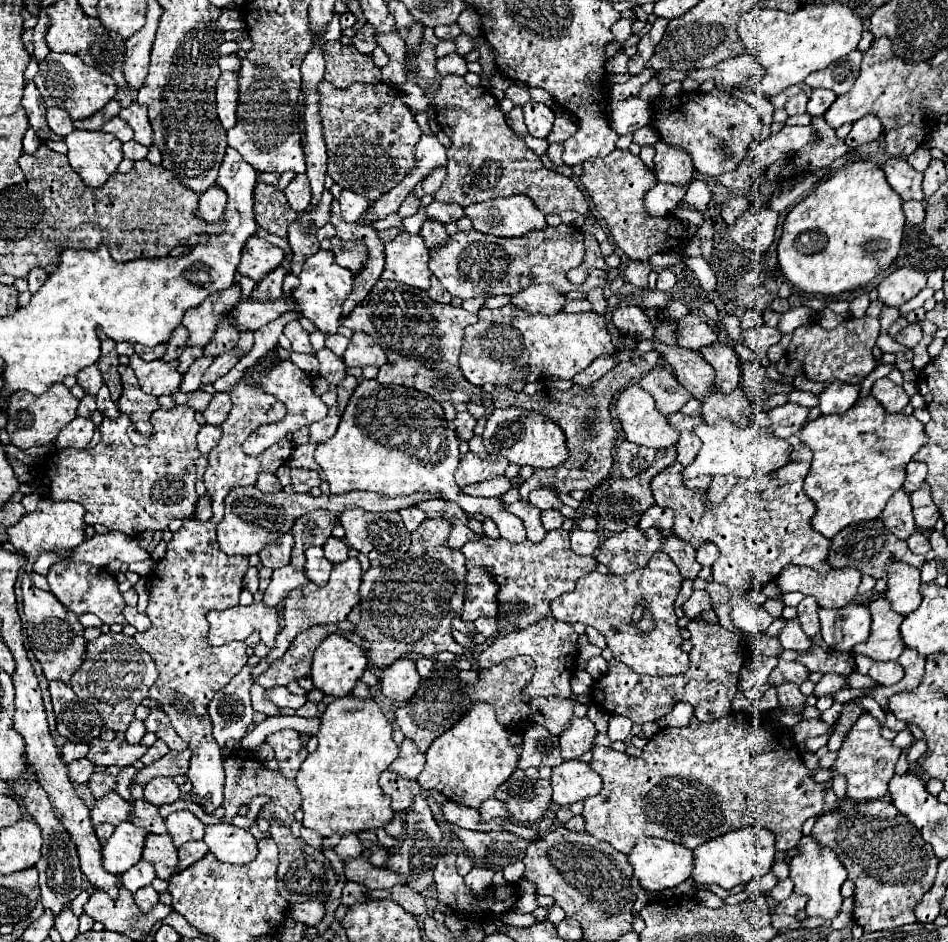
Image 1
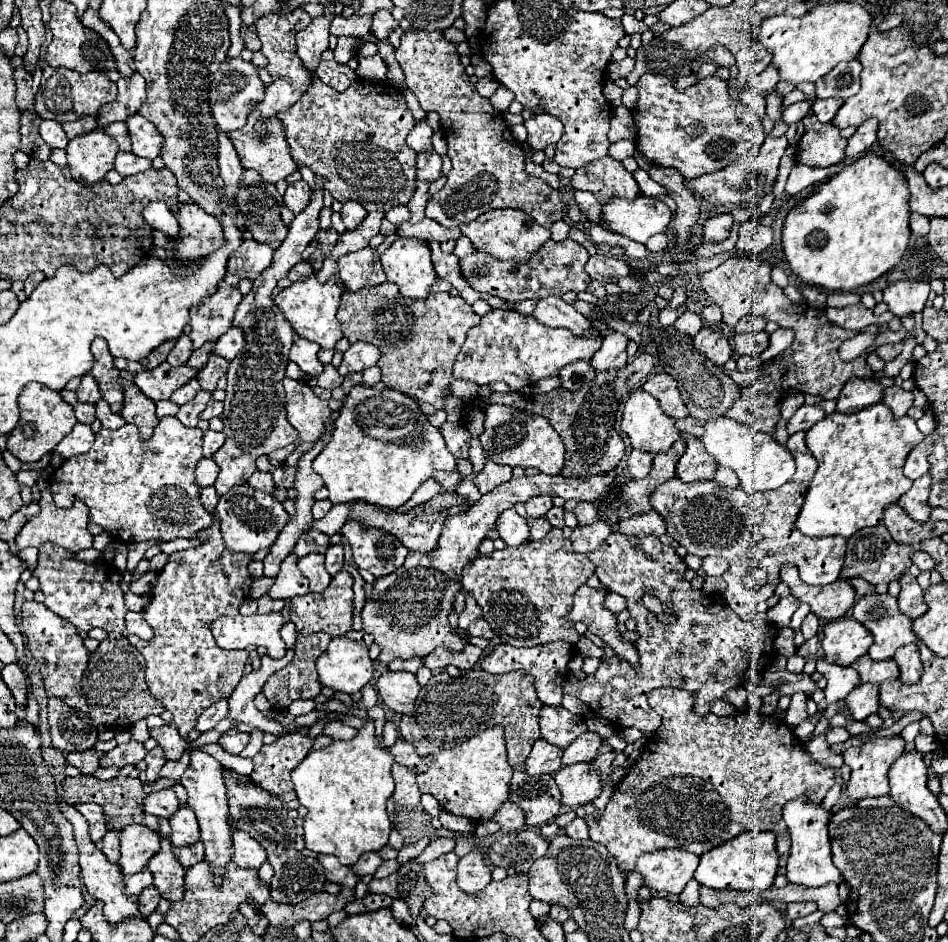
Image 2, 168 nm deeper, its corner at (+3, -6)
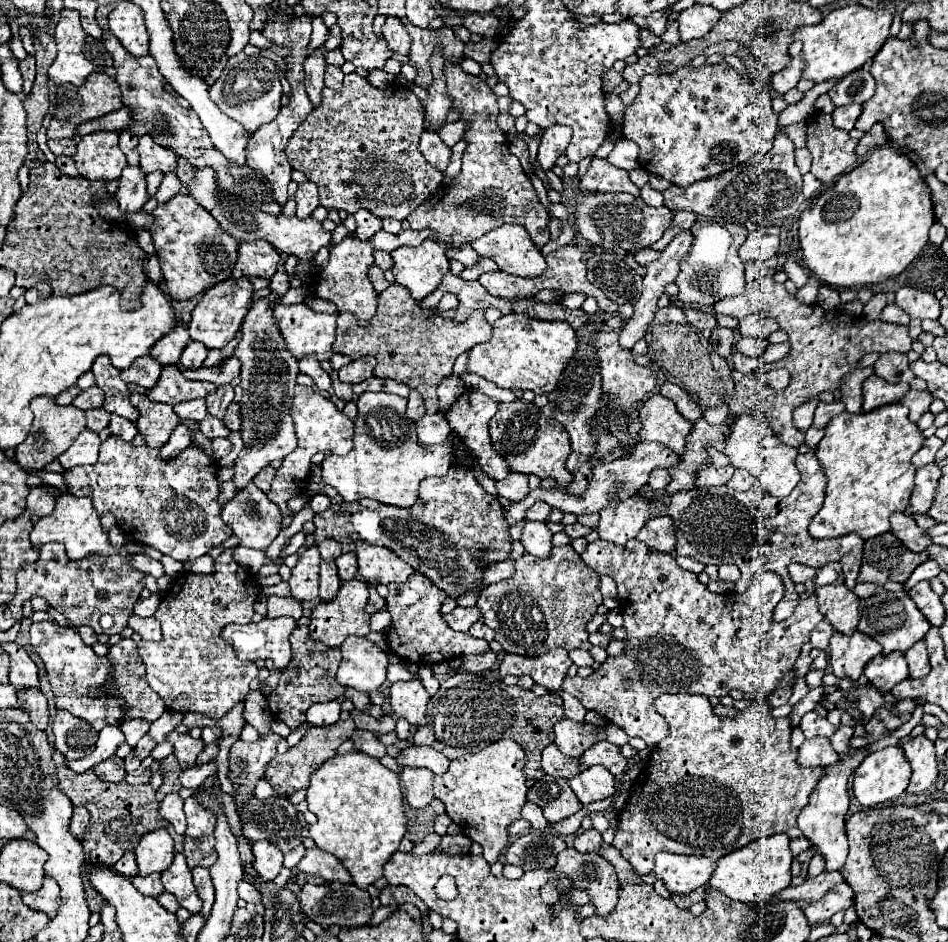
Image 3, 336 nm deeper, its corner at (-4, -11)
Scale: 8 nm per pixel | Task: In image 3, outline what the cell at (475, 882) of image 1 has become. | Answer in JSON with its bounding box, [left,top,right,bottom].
[434,739,526,863]

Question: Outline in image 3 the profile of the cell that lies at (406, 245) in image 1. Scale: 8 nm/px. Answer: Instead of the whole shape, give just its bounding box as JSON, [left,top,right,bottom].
[392,239,450,301]

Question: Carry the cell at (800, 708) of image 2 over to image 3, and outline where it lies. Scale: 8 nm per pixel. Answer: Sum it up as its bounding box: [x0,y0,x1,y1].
[800,711,838,739]

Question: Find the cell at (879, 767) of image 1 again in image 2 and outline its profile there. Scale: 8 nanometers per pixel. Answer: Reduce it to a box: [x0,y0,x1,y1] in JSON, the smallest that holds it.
[843,736,903,800]

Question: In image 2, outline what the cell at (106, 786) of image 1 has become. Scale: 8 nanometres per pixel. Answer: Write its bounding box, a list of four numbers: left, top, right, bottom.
[63,776,159,832]

